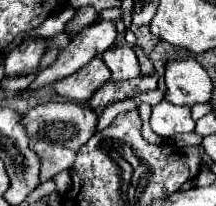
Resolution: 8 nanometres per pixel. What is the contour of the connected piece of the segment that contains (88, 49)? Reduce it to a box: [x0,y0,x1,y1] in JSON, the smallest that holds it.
[26,21,118,91]

